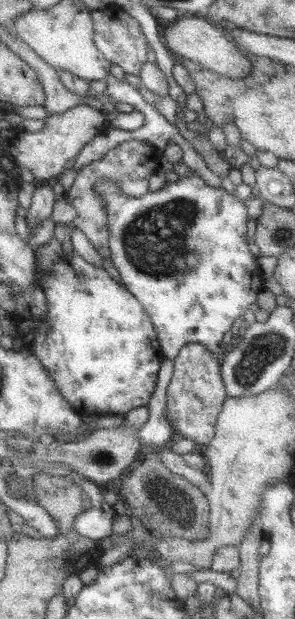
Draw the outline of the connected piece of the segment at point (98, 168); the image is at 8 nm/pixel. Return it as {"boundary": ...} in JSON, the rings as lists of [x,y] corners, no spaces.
{"boundary":[[[129,140],[122,142],[117,148],[109,151],[101,157],[101,160],[95,160],[91,164],[82,167],[76,174],[71,188],[64,192],[63,198],[73,203],[77,208],[79,216],[71,223],[71,228],[77,227],[89,237],[91,244],[95,245],[99,254],[103,258],[112,260],[110,248],[110,215],[107,212],[107,199],[99,195],[99,190],[95,189],[95,184],[103,180],[113,180],[121,186],[121,192],[127,196],[140,197],[149,191],[149,180],[151,174],[157,174],[160,170],[159,160],[161,160],[162,151],[153,146],[150,142],[143,140]]]}

